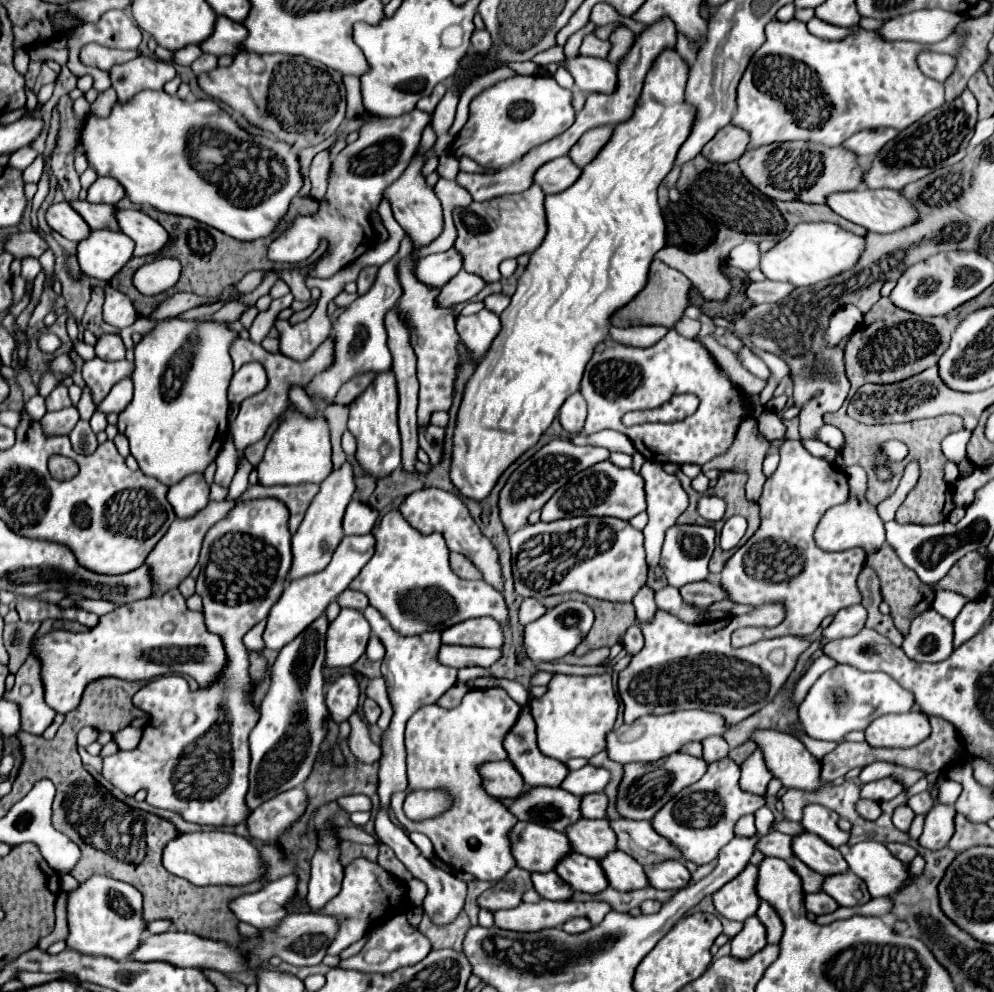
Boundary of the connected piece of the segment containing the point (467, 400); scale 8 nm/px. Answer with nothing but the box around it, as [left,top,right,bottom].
[450,48,696,500]

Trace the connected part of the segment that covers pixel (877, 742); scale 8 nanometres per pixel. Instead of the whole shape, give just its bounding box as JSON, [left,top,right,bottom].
[866,710,930,748]

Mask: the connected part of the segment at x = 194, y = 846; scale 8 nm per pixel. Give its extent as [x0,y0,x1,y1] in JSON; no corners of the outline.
[164,830,264,886]

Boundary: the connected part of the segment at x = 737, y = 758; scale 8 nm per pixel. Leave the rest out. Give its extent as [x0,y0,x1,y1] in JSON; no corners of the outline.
[728,740,756,764]

